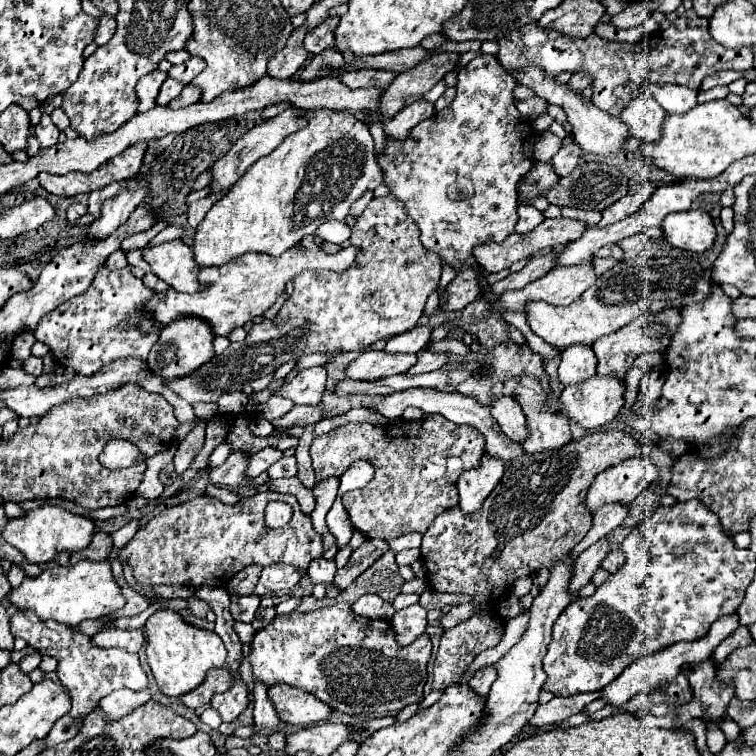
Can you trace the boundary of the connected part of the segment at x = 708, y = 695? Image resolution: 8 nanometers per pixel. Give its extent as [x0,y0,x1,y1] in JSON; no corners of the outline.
[681,657,735,723]

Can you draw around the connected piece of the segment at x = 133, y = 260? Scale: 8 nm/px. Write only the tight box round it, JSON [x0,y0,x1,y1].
[127,249,151,273]

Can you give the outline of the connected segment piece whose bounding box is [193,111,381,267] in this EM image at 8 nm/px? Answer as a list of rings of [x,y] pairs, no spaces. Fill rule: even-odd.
[[[305,111],[305,119],[305,129],[289,135],[271,155],[259,159],[199,223],[193,253],[201,267],[229,263],[237,259],[239,253],[247,251],[281,255],[305,235],[313,235],[321,223],[331,219],[345,221],[351,203],[365,191],[373,191],[377,185],[381,185],[381,169],[377,167],[377,155],[373,149],[375,141],[363,121],[355,119],[351,111]]]

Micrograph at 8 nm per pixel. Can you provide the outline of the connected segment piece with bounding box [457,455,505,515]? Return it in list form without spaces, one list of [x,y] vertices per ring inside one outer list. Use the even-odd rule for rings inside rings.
[[[485,455],[481,459],[481,467],[463,471],[461,479],[457,479],[461,511],[467,515],[479,511],[483,507],[485,499],[489,497],[489,493],[501,481],[503,471],[505,471],[505,463],[501,463],[501,459],[493,459],[489,455]]]

